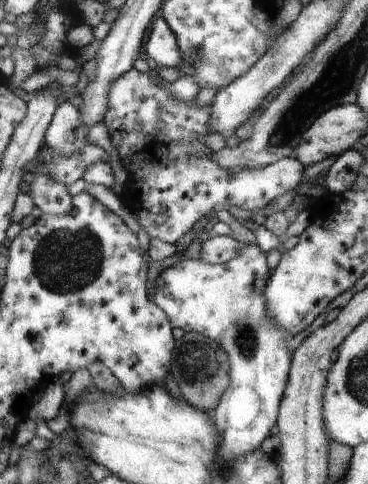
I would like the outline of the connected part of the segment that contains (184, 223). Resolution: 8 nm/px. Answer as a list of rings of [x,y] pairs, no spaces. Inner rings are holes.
[[[130,70],[115,79],[107,92],[104,124],[127,176],[141,186],[142,208],[136,214],[139,226],[151,240],[157,238],[175,245],[213,208],[228,210],[237,206],[259,211],[303,182],[304,167],[294,156],[266,168],[241,169],[236,173],[215,164],[211,148],[197,137],[211,133],[211,104],[199,107],[195,98],[187,102],[173,98],[170,84],[159,74],[154,78],[151,71],[143,74]]]

